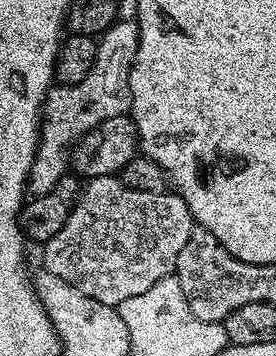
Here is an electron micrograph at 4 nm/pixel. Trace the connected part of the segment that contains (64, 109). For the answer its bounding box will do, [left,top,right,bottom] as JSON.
[28,19,138,197]

